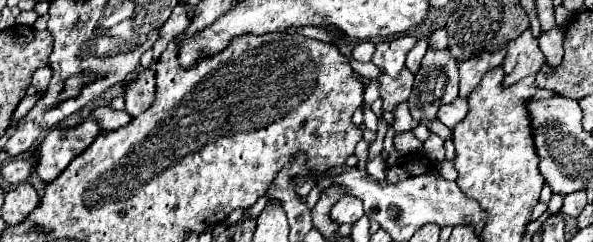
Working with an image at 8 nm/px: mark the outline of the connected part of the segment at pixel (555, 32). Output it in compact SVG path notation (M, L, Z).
M558 25L552 31L542 32L538 37L539 47L548 59L548 69L556 69L562 63L562 39L564 31Z

